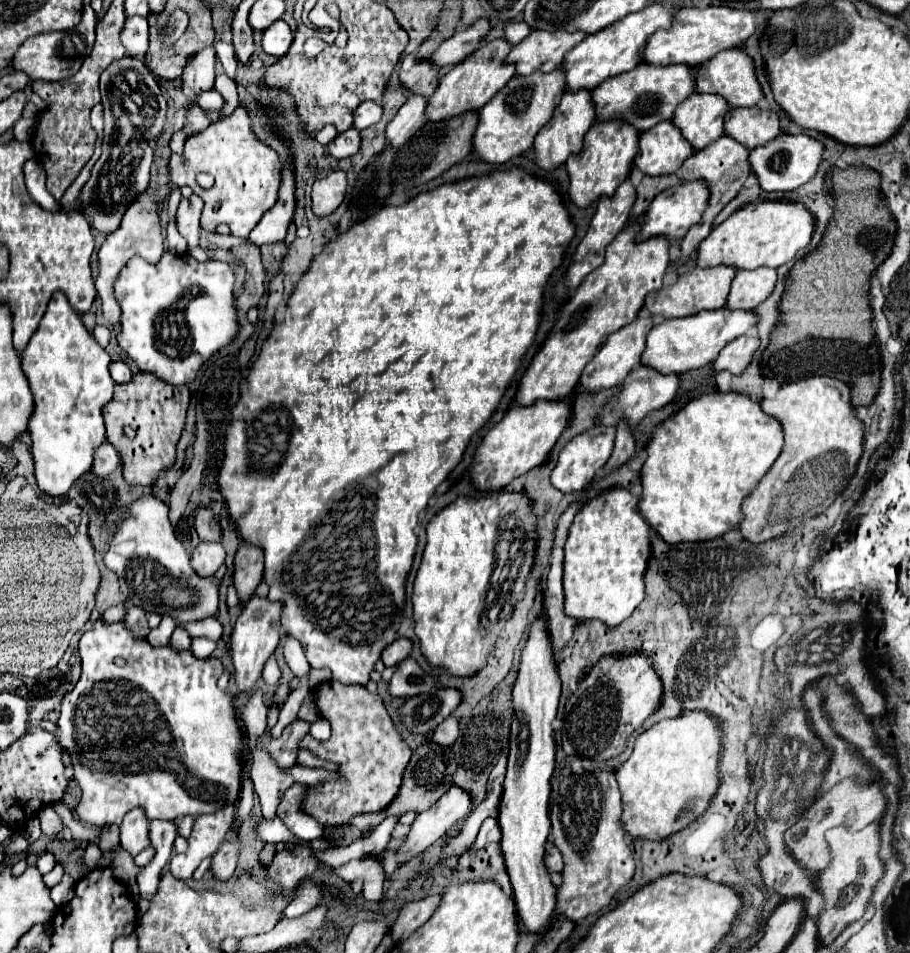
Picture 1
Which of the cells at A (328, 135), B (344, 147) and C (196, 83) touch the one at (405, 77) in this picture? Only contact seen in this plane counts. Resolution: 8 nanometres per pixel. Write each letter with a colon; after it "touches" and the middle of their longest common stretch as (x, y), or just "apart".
A: apart
B: apart
C: apart

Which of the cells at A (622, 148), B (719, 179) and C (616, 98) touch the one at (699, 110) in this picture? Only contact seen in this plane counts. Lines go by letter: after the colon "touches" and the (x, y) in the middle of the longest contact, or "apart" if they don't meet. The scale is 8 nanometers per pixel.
A: apart
B: touches (709, 144)
C: touches (680, 103)

